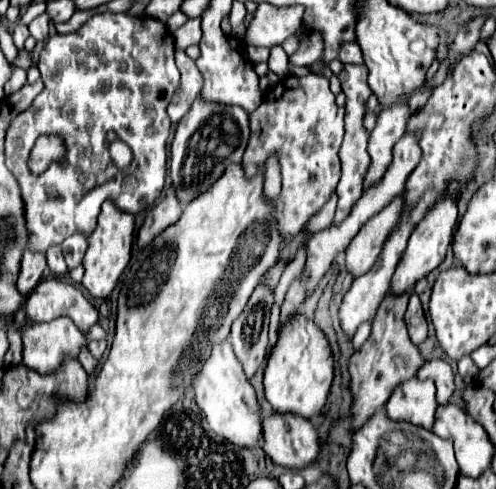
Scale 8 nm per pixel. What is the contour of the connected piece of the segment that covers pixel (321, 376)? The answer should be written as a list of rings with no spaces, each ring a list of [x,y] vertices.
[[[294,317],[280,329],[280,337],[264,369],[264,389],[272,409],[276,413],[294,413],[304,419],[314,419],[322,415],[330,395],[332,379],[334,359],[324,333],[316,327],[314,321],[306,317]]]

